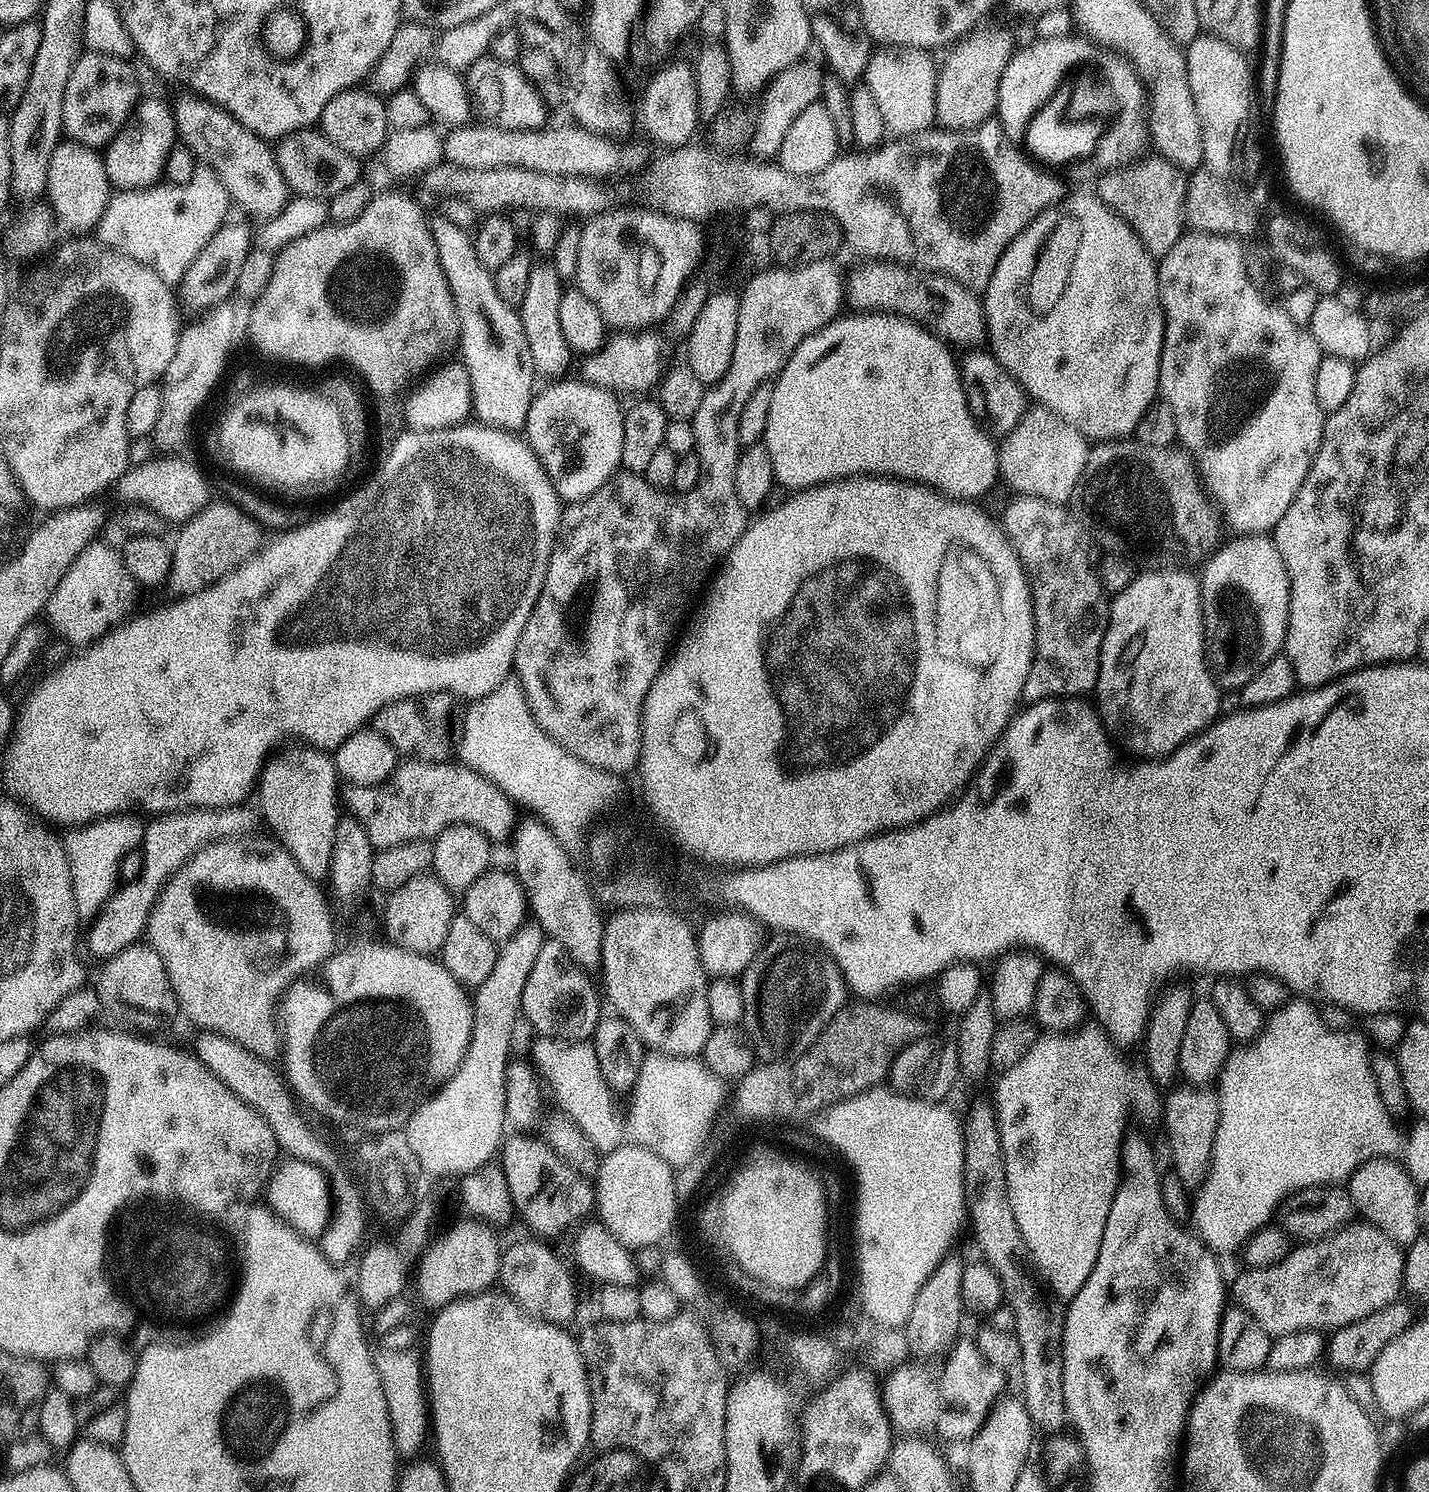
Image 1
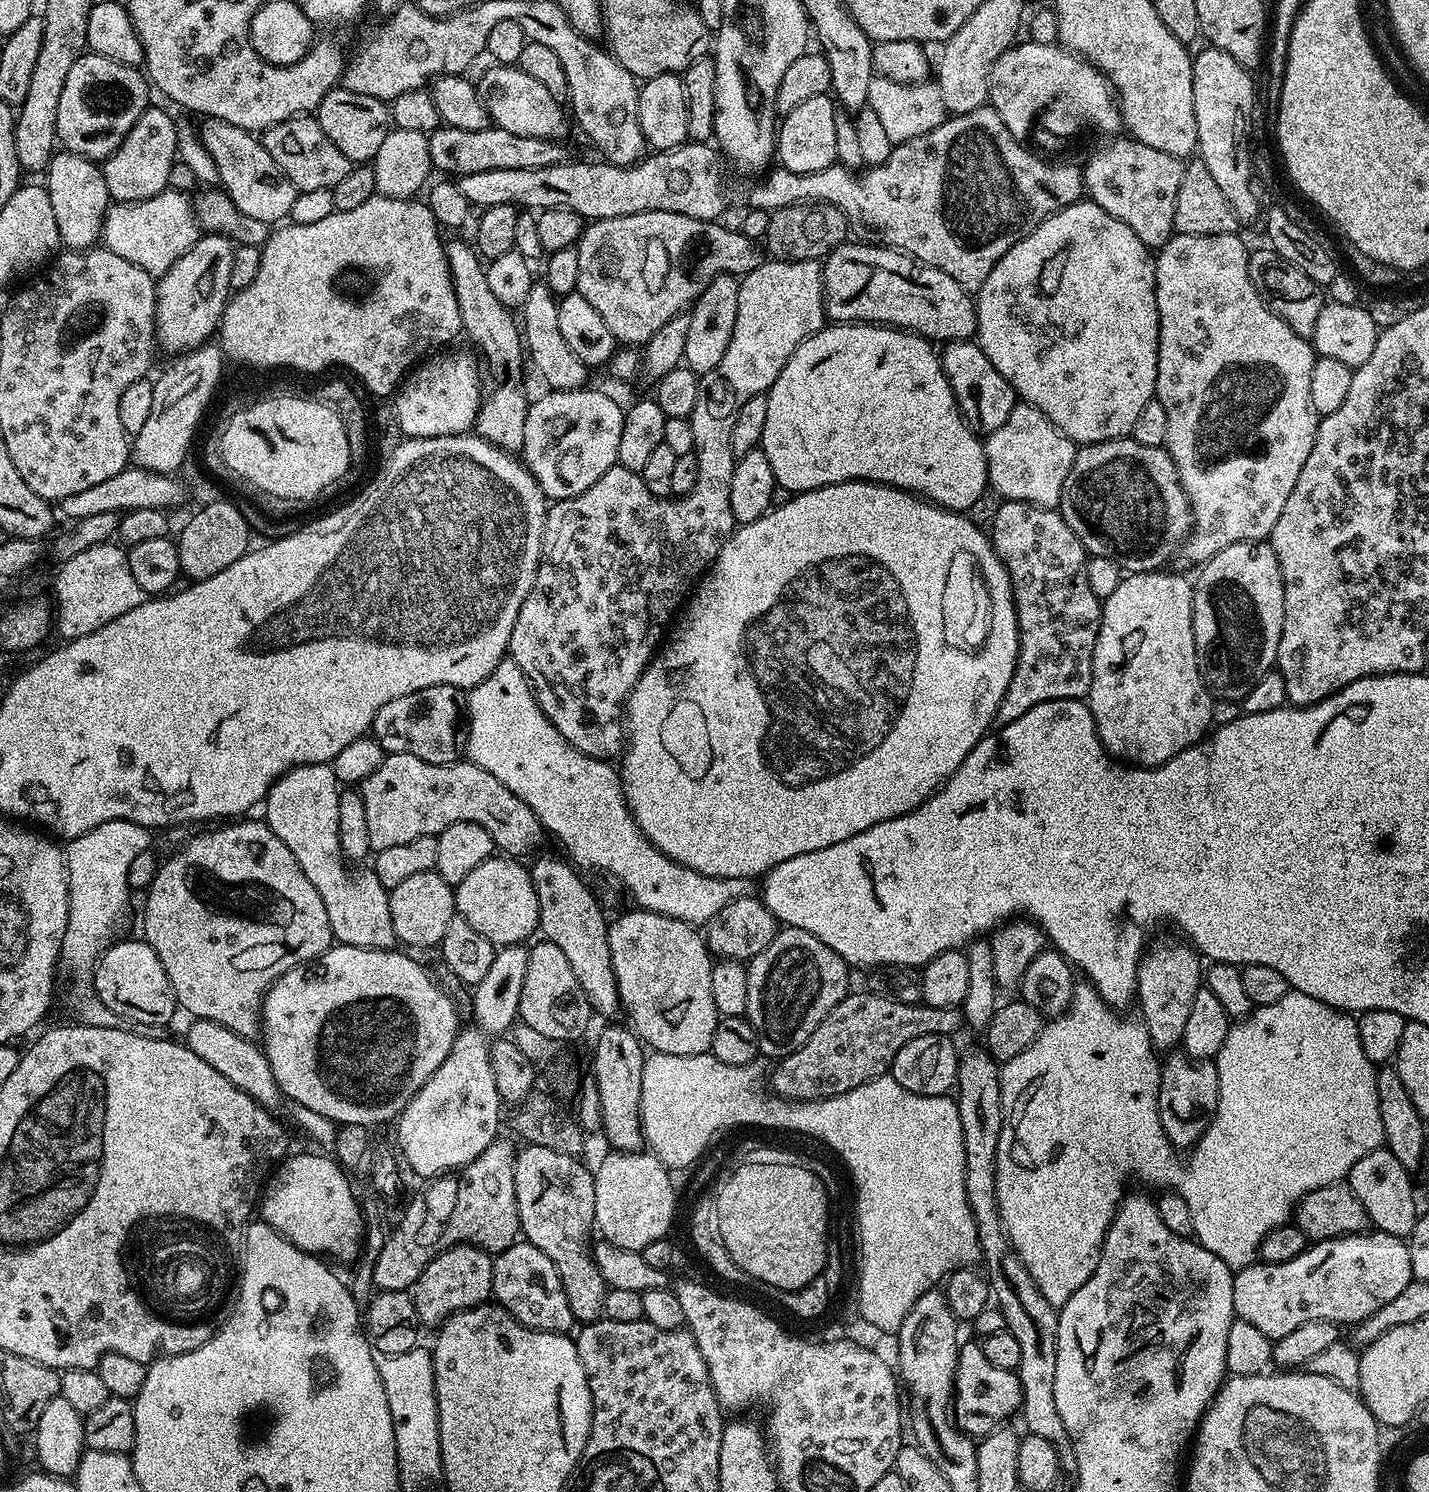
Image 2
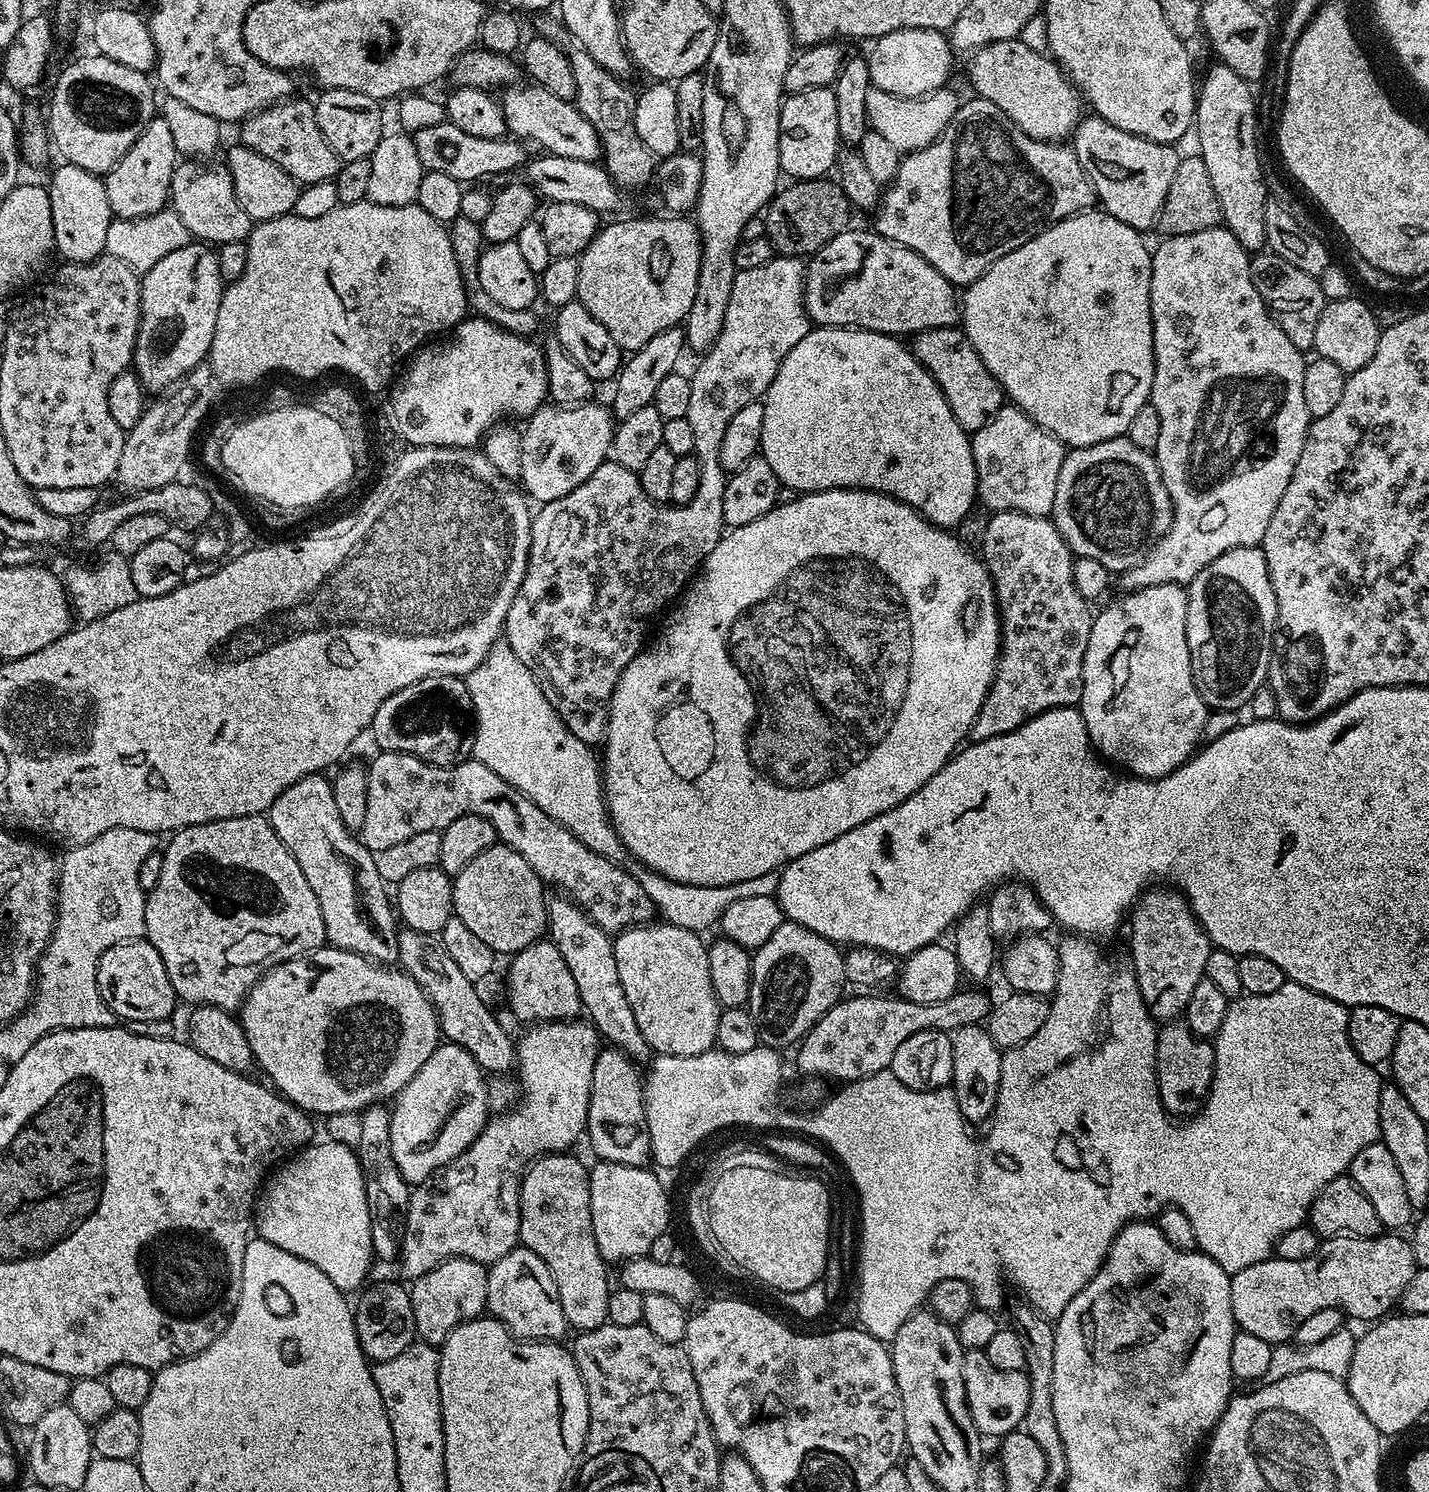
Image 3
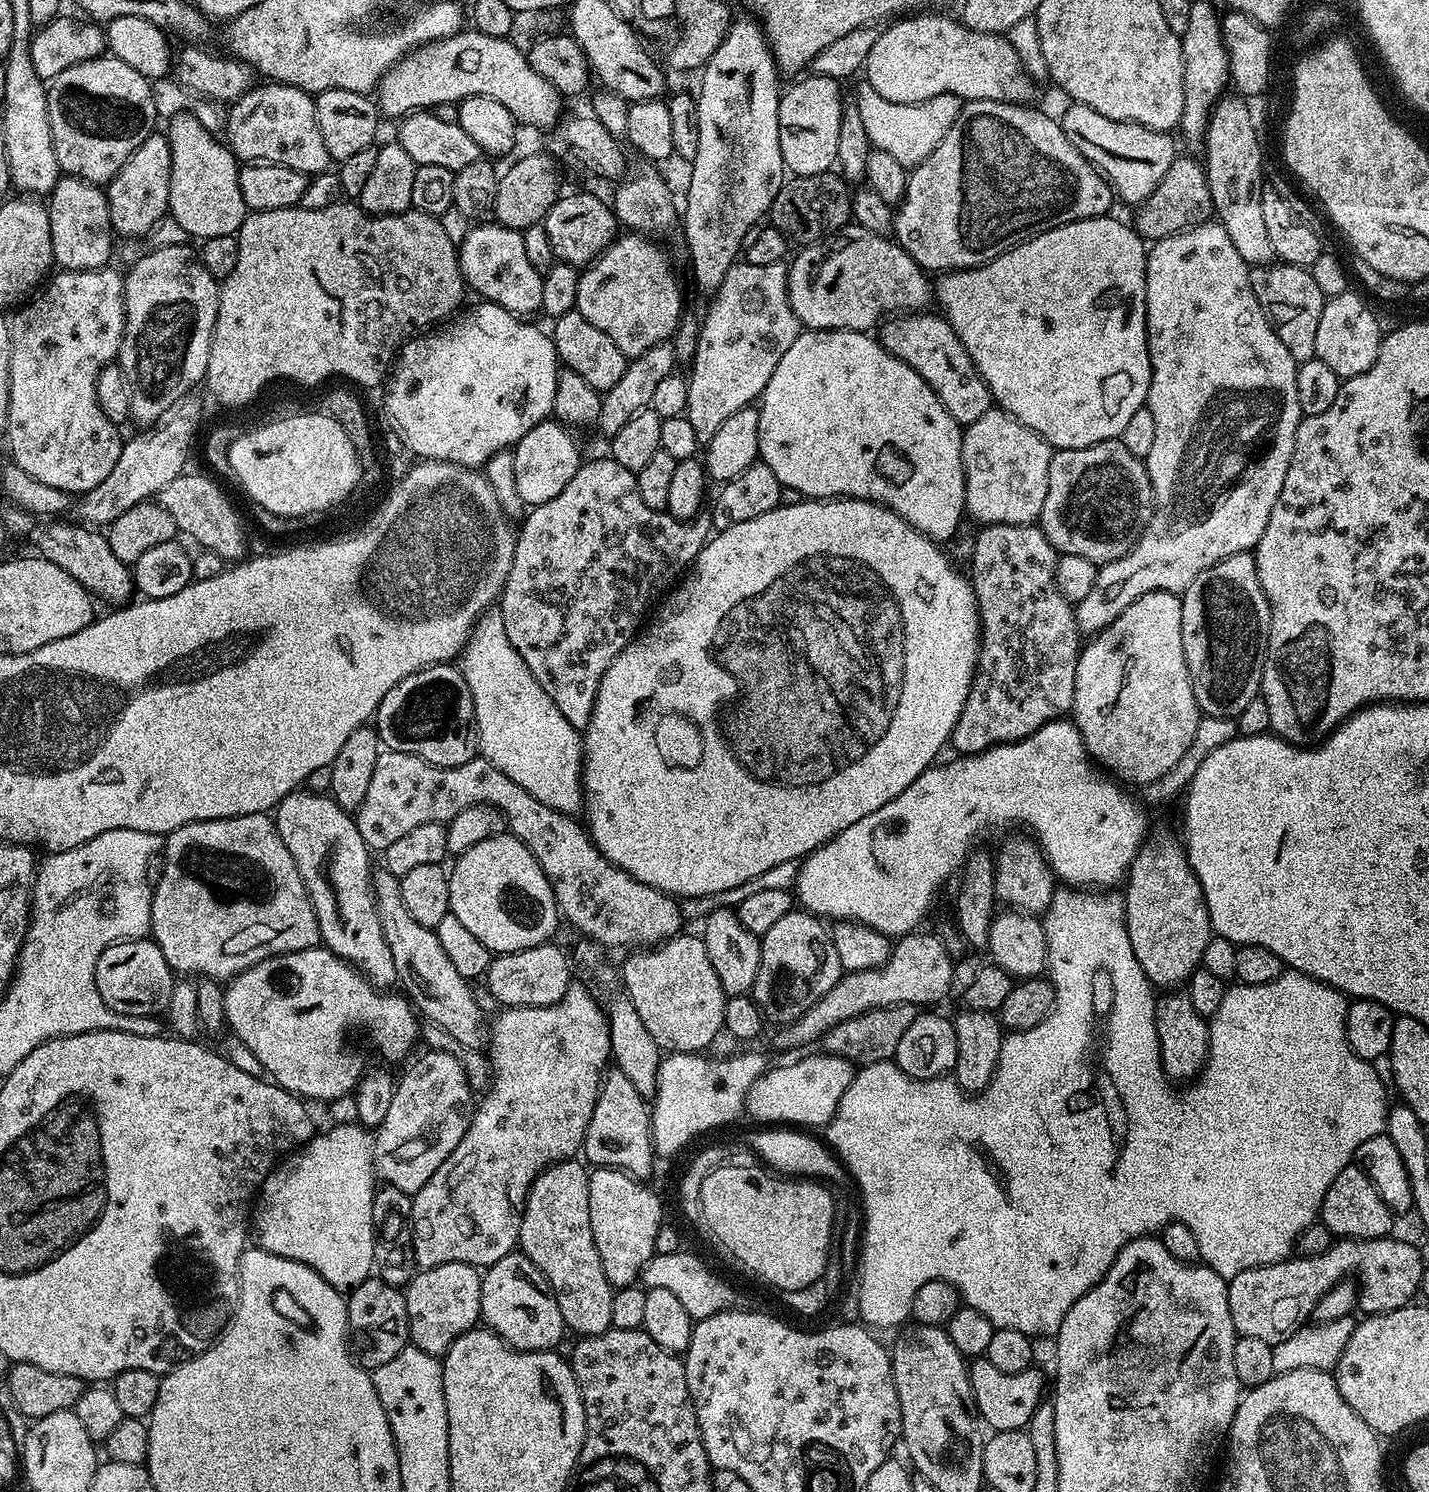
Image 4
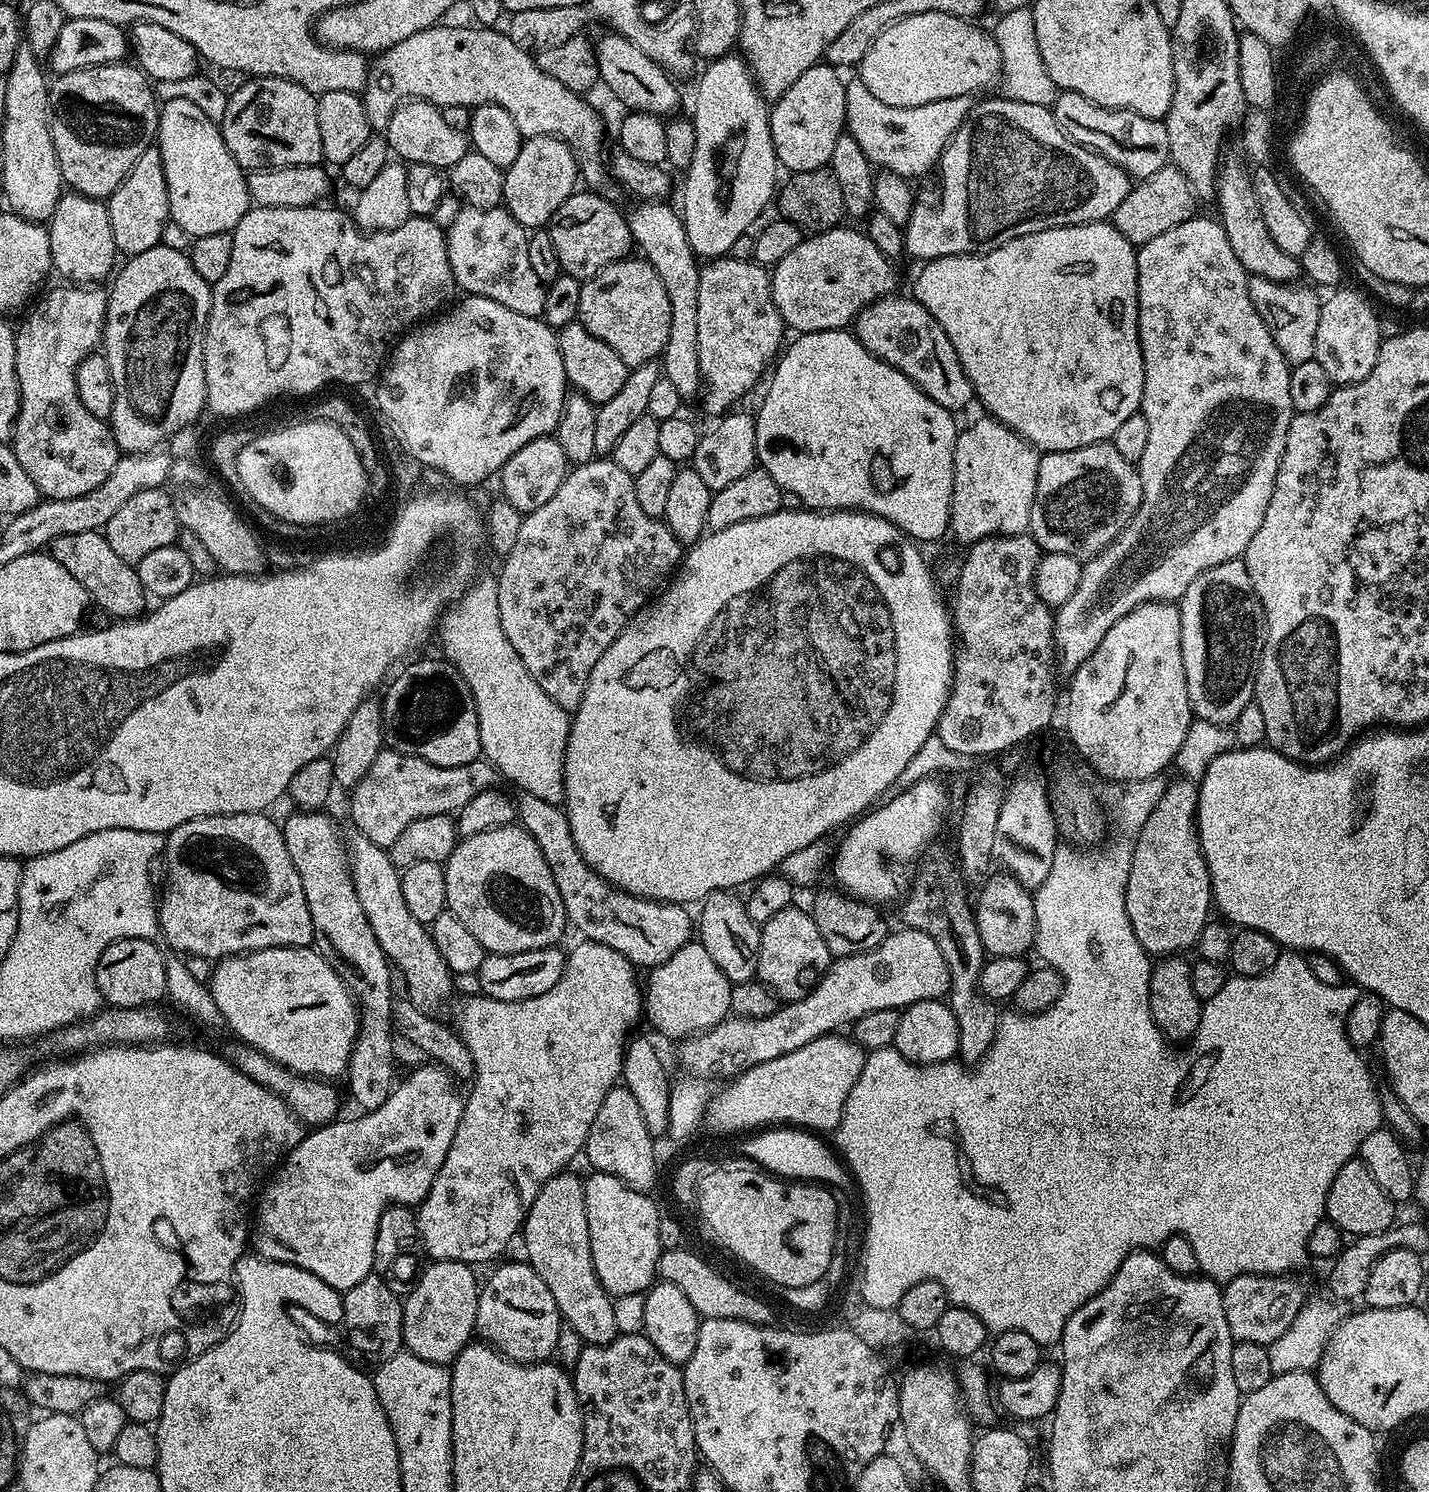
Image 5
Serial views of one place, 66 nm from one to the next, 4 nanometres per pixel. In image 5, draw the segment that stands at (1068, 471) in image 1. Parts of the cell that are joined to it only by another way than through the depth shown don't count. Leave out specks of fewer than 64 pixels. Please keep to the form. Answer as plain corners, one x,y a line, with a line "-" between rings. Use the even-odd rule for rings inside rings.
981,415
981,420
976,420
968,429
961,431
956,438
956,445
954,446
954,494
952,495
952,523
950,525
951,531
956,531
955,539
960,544
971,546
977,540
985,540
988,536
1022,536
1029,531
1030,528
1030,514
1034,506
1034,494
1038,486
1038,466
1040,465
1041,453
1033,448
1027,440
1024,440
1014,430
1010,430
1000,420
994,420
991,416

